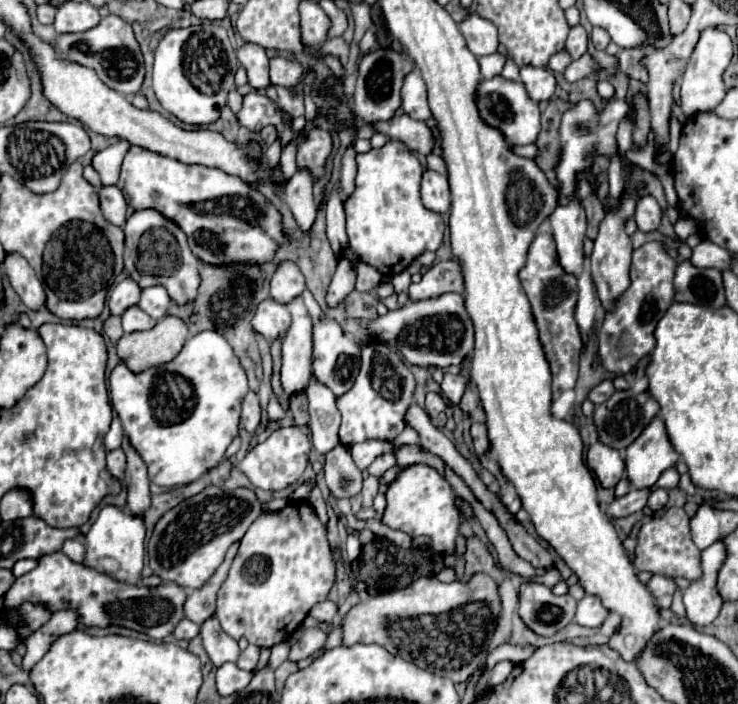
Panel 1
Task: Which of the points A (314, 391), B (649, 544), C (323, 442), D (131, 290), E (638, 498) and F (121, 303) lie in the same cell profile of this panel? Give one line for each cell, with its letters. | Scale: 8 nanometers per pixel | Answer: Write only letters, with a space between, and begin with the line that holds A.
A C
B
D F
E

